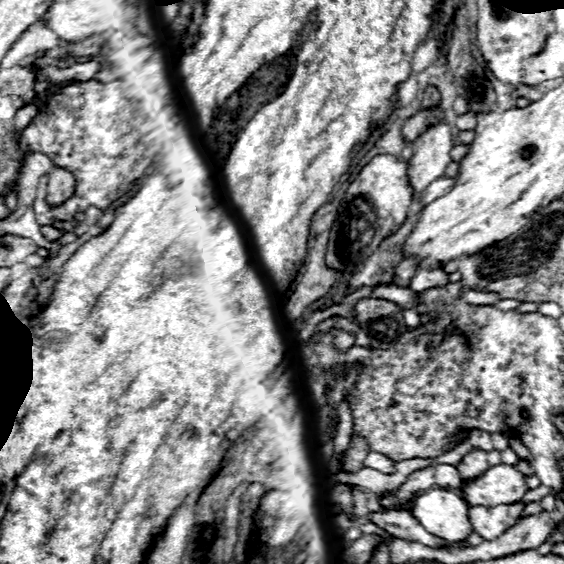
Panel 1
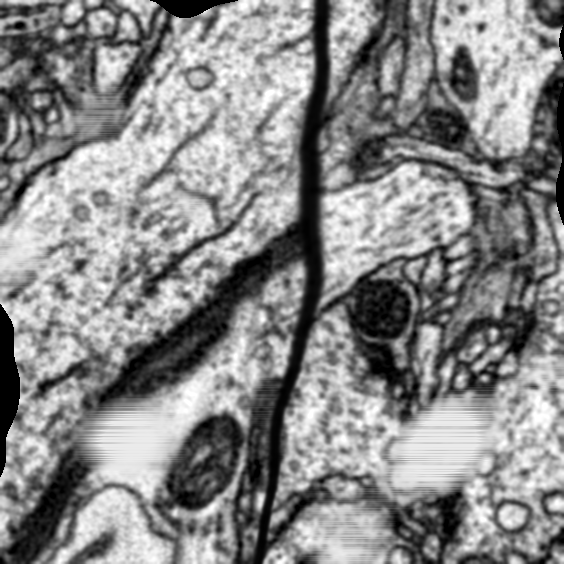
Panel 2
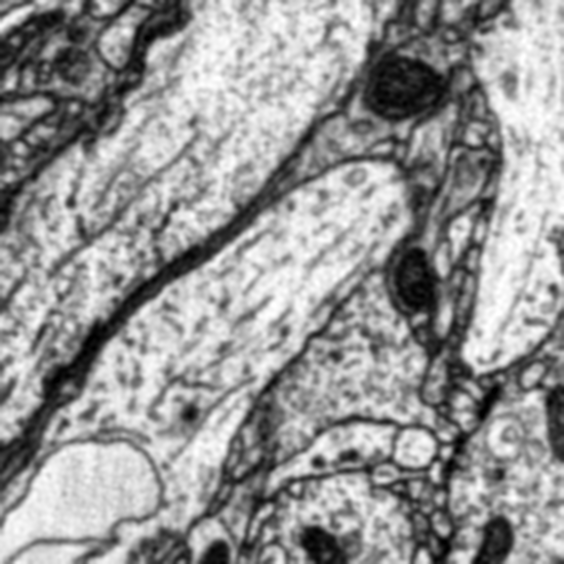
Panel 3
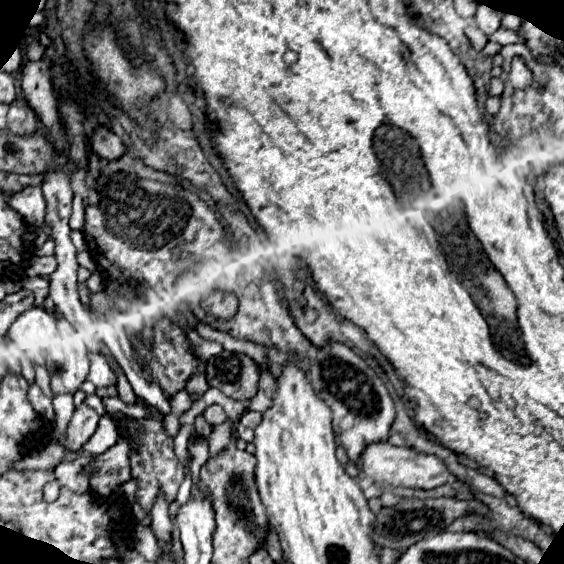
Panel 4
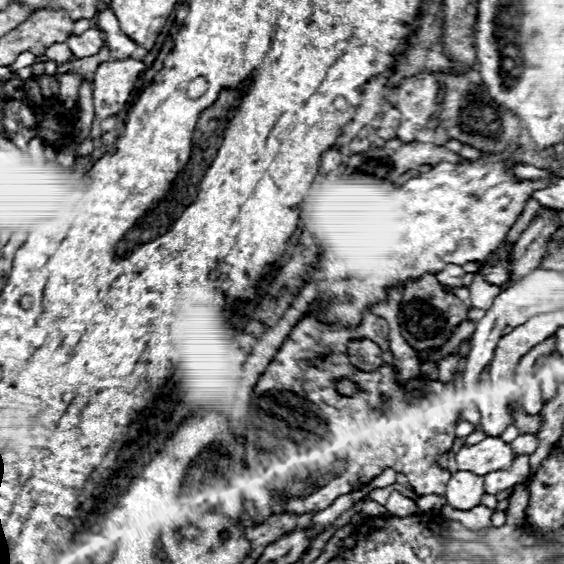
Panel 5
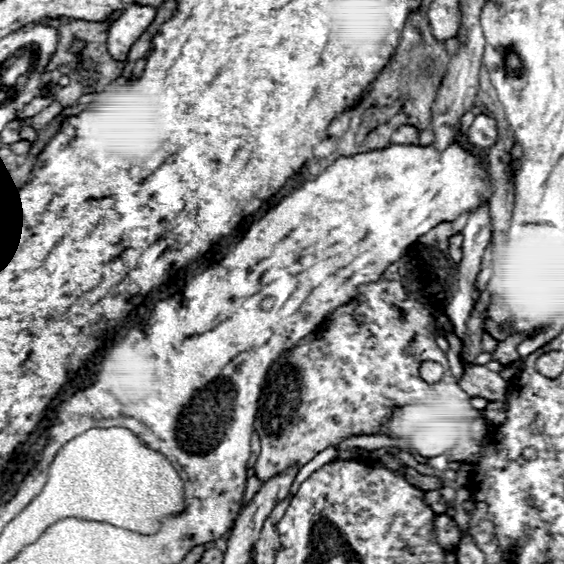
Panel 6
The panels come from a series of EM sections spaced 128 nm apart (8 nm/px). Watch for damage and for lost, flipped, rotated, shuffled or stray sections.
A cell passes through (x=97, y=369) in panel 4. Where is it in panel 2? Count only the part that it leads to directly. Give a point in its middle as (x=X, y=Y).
(x=426, y=342)

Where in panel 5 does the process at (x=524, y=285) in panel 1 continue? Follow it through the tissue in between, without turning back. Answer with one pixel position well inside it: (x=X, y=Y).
(x=496, y=276)

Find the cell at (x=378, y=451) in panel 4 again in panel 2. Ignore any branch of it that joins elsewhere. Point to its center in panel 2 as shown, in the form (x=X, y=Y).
(x=392, y=64)

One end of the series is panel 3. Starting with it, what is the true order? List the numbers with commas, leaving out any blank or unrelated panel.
3, 6, 2, 5, 4, 1

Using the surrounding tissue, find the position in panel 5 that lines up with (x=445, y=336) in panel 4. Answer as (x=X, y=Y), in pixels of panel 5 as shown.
(x=273, y=131)

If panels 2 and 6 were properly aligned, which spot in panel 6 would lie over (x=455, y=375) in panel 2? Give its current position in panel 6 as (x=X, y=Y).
(x=492, y=354)

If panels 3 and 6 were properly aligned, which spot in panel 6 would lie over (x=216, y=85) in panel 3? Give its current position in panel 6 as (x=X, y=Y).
(x=228, y=79)

